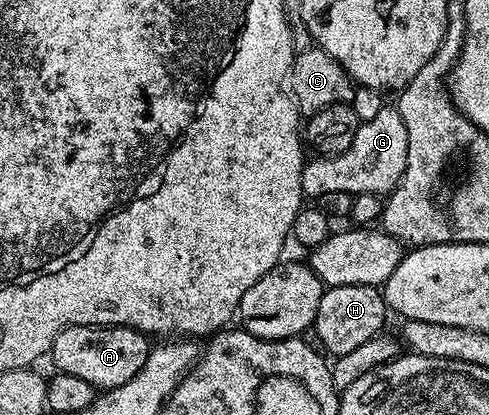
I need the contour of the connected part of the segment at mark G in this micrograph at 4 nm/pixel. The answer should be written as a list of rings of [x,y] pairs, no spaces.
[[[383,108],[375,119],[358,124],[355,139],[351,139],[347,151],[334,157],[317,155],[312,159],[306,160],[301,168],[301,192],[306,198],[319,199],[327,195],[327,191],[347,191],[354,195],[366,193],[384,198],[401,182],[407,167],[407,127],[403,127],[397,108]]]

